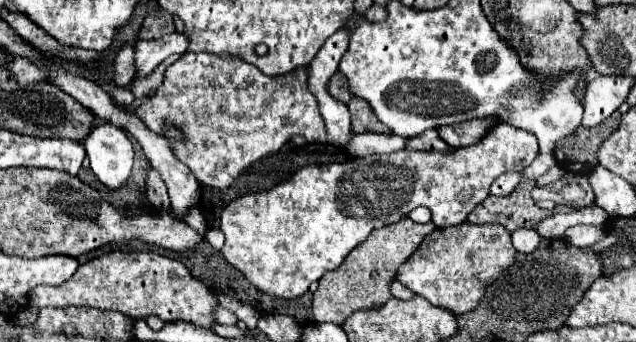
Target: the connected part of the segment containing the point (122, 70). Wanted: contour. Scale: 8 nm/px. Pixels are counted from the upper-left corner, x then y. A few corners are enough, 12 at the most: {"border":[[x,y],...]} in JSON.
{"border":[[134,44],[116,54],[114,82],[130,86],[136,78]]}

